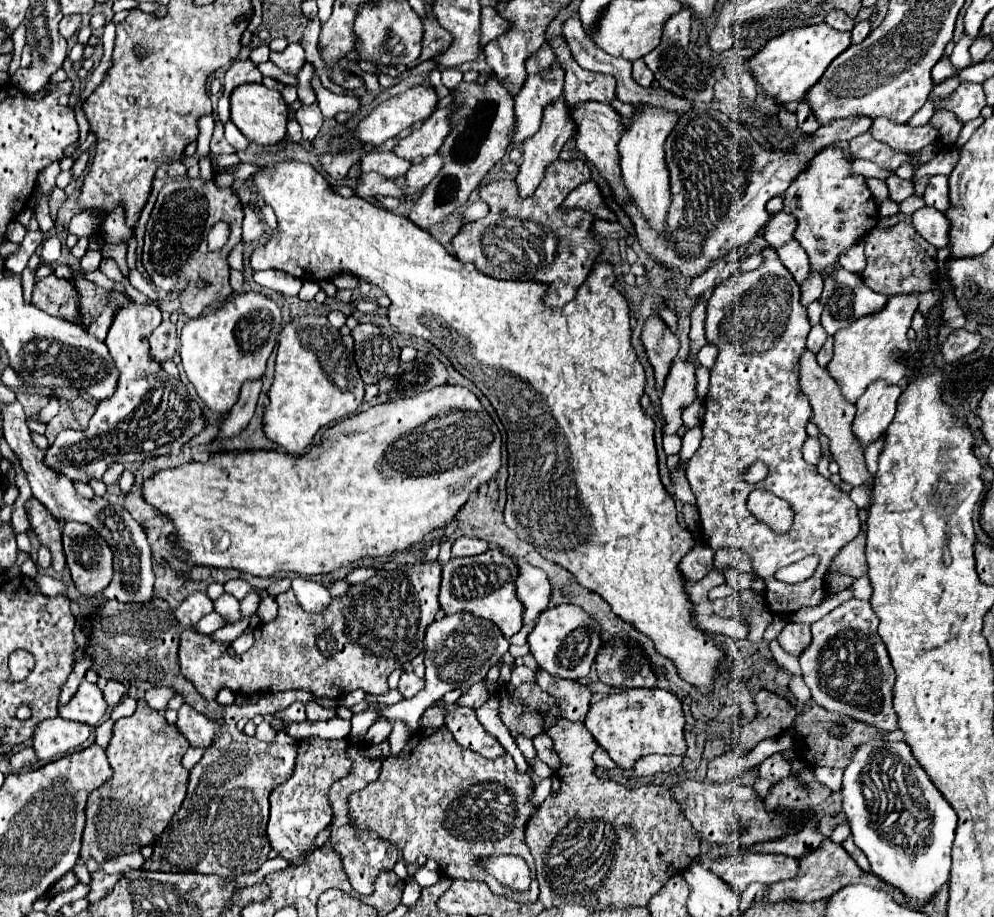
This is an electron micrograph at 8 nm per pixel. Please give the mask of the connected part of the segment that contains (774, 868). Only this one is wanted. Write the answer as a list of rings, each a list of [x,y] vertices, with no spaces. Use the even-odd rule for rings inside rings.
[[[736,853],[714,861],[710,871],[724,879],[736,893],[742,893],[750,883],[758,881],[766,887],[782,879],[792,879],[800,867],[800,859],[788,855],[760,855],[760,853]]]

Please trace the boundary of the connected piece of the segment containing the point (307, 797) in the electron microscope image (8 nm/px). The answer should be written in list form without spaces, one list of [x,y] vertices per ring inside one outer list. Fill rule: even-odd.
[[[310,737],[300,741],[294,775],[278,785],[270,793],[270,821],[268,821],[268,841],[274,851],[290,865],[302,865],[318,847],[316,837],[330,825],[328,789],[334,781],[350,773],[350,759],[344,753],[346,741],[330,741],[320,737]]]

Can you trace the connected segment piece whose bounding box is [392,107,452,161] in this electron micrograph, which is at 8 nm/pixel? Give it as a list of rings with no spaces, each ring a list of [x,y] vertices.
[[[444,107],[444,109],[436,109],[430,119],[426,119],[422,123],[422,127],[414,129],[410,135],[402,137],[392,153],[402,157],[402,159],[416,159],[416,157],[430,157],[434,155],[434,151],[438,151],[438,147],[442,145],[444,137],[448,135],[450,127],[448,127],[448,115],[450,115],[450,107]]]

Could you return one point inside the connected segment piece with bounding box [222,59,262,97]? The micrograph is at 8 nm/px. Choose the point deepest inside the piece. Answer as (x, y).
(244, 71)

